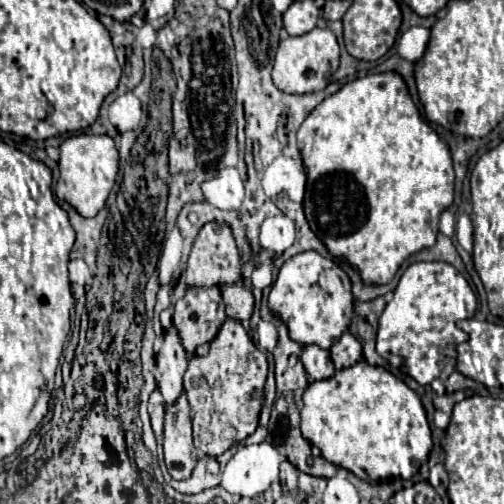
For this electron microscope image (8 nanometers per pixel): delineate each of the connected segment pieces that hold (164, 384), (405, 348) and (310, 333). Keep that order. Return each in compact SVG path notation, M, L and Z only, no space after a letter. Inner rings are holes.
M172 325L162 341L162 349L156 357L158 367L158 389L164 397L164 403L174 403L182 393L182 375L188 365L188 353L180 345L176 327Z
M412 263L400 277L392 301L380 315L376 351L388 359L392 367L404 369L420 385L428 385L434 379L446 381L456 369L458 343L468 339L468 335L456 327L456 321L473 317L476 308L476 293L450 263Z
M304 251L290 257L282 267L272 285L268 307L274 315L282 317L288 325L290 339L300 345L318 345L322 349L330 349L332 343L340 339L340 335L348 329L352 321L352 283L348 275L330 259L322 257L316 251Z

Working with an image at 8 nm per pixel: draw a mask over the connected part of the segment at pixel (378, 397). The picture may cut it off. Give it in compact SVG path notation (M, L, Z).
M364 359L348 369L336 371L330 379L312 381L308 385L308 389L304 391L300 429L302 435L322 451L322 457L326 461L344 467L356 477L372 483L394 477L410 479L428 459L428 453L432 449L432 433L420 397L388 369L368 365Z

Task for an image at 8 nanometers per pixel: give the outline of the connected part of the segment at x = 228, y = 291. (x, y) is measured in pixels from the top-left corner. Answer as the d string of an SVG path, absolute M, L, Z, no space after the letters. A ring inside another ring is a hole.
M244 283L236 285L220 285L224 303L226 303L226 315L232 319L248 321L254 309L254 295Z

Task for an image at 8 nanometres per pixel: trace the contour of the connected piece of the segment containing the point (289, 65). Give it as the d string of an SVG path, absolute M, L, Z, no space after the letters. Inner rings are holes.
M326 27L326 29L312 29L306 35L300 37L288 37L280 41L280 47L276 51L276 61L274 61L274 71L272 79L274 85L284 91L284 93L314 93L322 91L332 75L338 69L338 59L340 59L340 47L336 41L336 35Z

